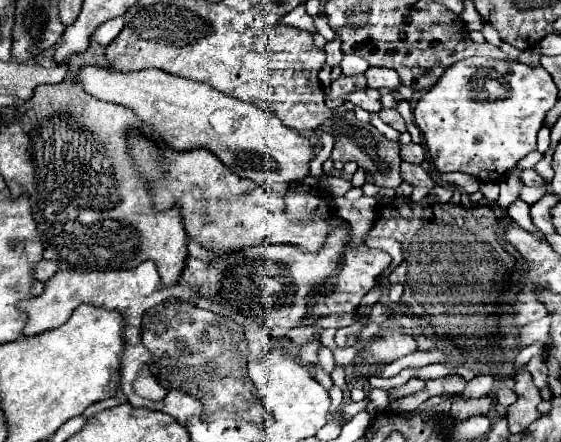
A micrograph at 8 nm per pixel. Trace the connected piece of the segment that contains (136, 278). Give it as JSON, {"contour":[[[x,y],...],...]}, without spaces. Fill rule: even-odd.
{"contour":[[[142,262],[134,270],[118,270],[118,272],[64,272],[58,270],[46,284],[44,292],[36,298],[18,302],[20,312],[26,314],[26,326],[24,326],[24,336],[36,336],[46,330],[62,326],[70,314],[80,306],[80,304],[92,304],[98,308],[106,310],[116,310],[124,314],[124,324],[128,322],[140,322],[144,318],[144,310],[152,310],[152,306],[164,306],[164,302],[182,302],[188,300],[196,306],[202,304],[202,298],[196,296],[194,290],[184,286],[184,282],[178,282],[176,286],[164,286],[160,288],[160,276],[158,270],[152,262]]]}

